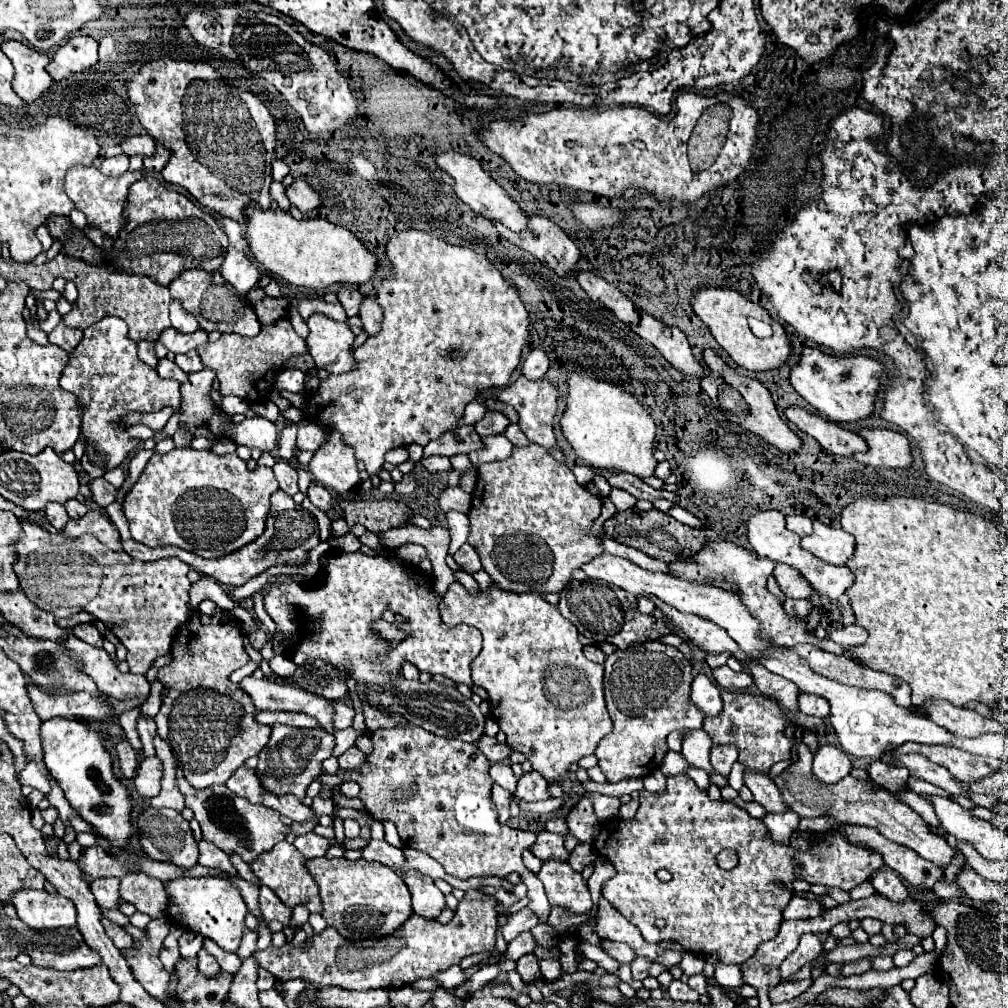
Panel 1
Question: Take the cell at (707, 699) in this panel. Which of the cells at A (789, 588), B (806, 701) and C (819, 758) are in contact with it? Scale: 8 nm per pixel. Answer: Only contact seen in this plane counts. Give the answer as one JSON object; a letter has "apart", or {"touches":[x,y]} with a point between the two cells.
{"A":"apart","B":"apart","C":"apart"}

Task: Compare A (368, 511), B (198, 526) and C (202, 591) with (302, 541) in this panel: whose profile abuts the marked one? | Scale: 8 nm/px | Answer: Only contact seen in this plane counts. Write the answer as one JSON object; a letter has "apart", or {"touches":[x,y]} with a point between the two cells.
{"A":"apart","B":{"touches":[245,543]},"C":{"touches":[215,580]}}

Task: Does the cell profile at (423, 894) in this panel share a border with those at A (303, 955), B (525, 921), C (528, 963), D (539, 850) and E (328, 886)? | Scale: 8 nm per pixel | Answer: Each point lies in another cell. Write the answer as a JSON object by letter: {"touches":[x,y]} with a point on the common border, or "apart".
{"A":{"touches":[424,917]},"B":"apart","C":"apart","D":"apart","E":{"touches":[408,891]}}

